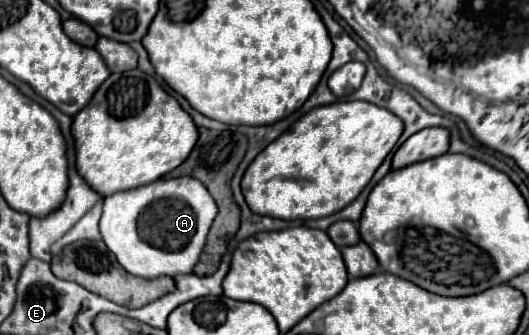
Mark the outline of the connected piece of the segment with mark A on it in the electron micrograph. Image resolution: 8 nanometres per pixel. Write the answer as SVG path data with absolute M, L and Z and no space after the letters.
M181 176L107 196L99 228L103 242L127 272L149 280L159 276L173 278L177 274L193 274L215 216L217 204L209 190L199 180Z

